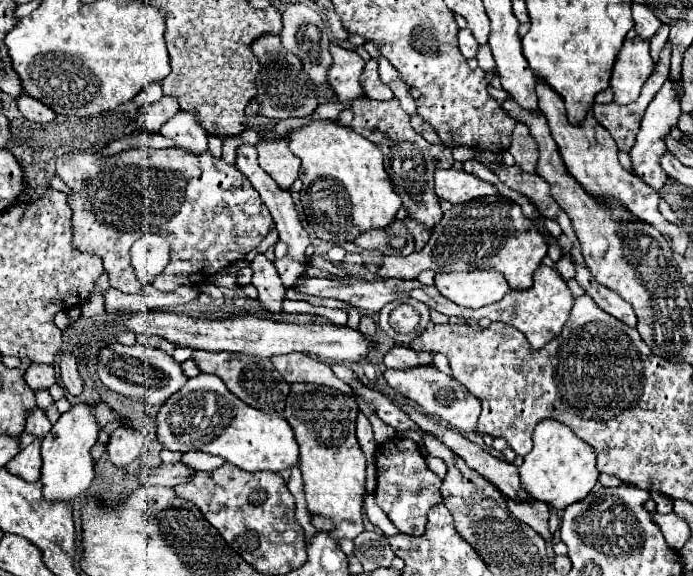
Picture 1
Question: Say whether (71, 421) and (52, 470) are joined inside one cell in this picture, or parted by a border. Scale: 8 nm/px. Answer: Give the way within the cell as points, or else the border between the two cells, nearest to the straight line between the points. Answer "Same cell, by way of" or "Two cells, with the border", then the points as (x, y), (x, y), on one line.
Same cell, by way of (63, 445)

